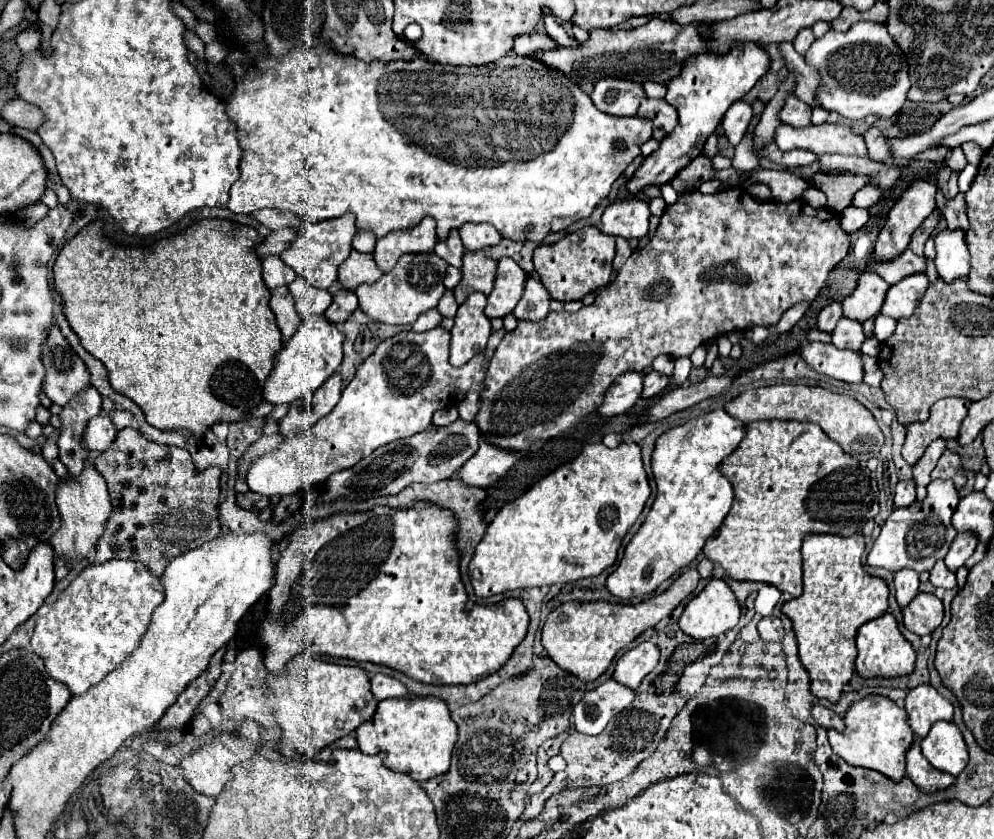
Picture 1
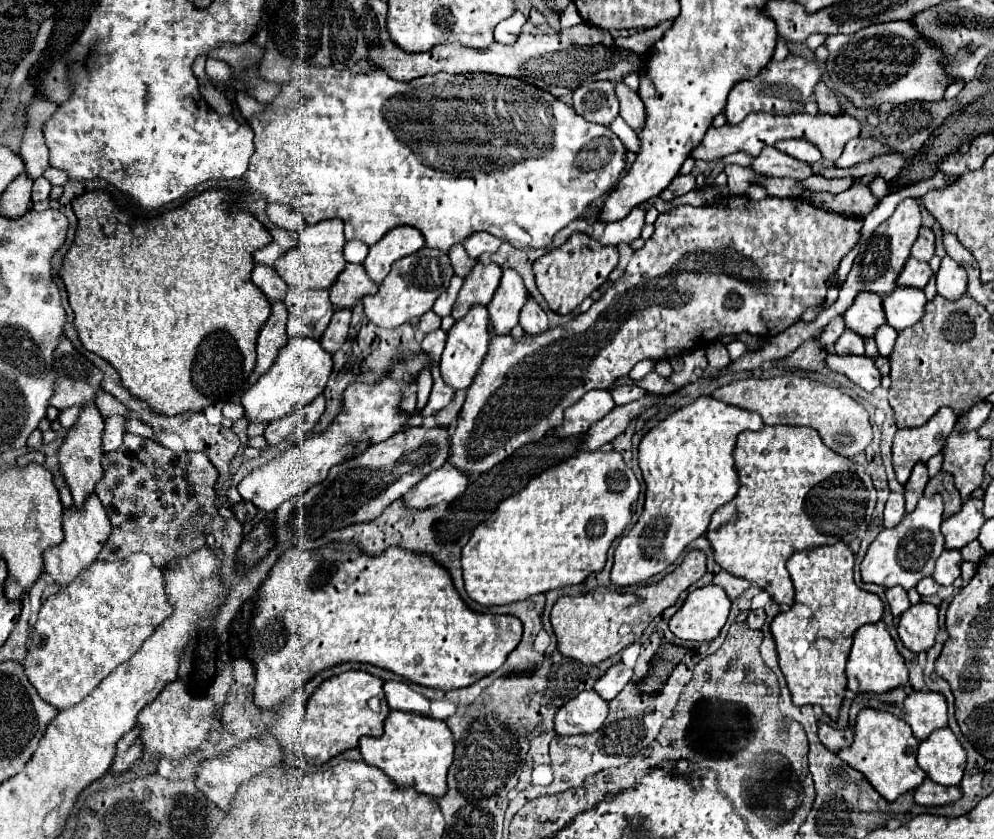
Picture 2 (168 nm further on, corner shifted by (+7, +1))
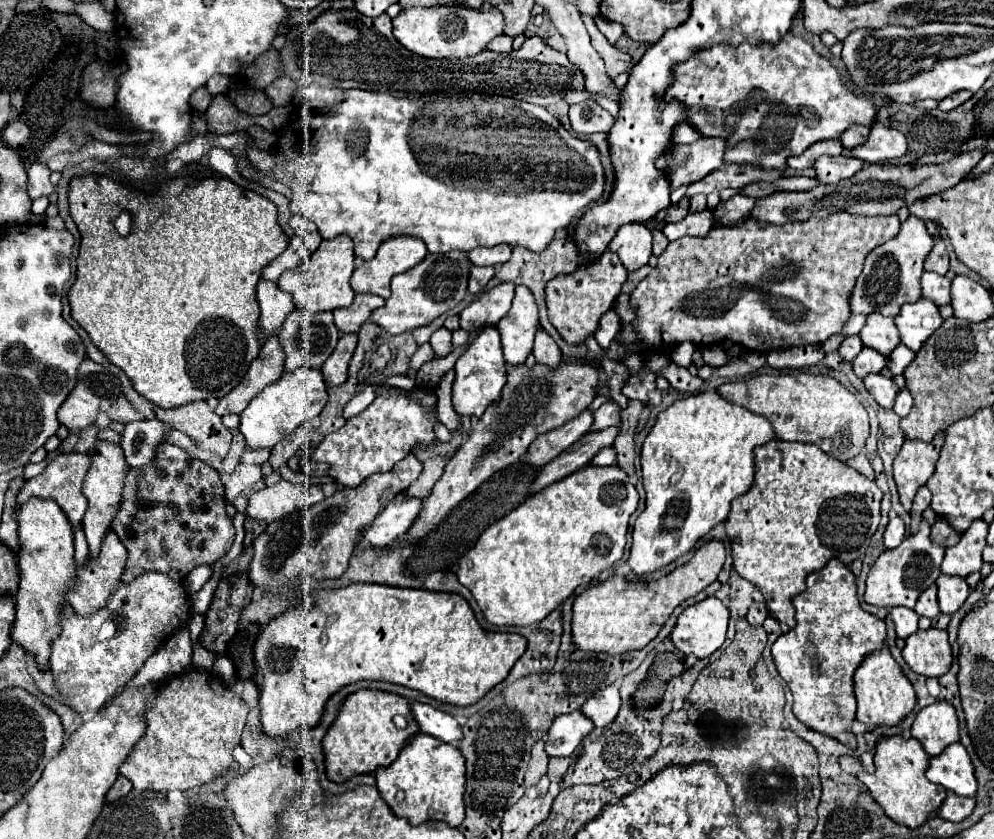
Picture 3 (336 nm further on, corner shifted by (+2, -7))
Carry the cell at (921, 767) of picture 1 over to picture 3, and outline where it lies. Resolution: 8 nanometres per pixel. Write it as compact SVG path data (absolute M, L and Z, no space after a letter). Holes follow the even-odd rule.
M947 793L947 799L943 801L941 809L939 809L939 817L947 819L947 821L953 821L953 823L959 823L963 821L965 817L969 817L975 809L975 799L969 799L969 797L959 797L955 793Z

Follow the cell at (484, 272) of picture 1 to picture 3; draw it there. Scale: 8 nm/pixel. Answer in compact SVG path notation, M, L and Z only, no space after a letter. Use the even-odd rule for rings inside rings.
M503 283L483 293L479 299L475 299L459 313L461 329L465 329L467 333L473 333L483 327L497 327L497 323L507 315L513 297L515 297L513 283Z

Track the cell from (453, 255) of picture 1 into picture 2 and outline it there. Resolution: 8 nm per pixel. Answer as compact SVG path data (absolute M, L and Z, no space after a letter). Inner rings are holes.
M456 243L454 247L450 247L448 255L450 255L450 263L452 263L456 275L458 275L458 277L466 277L466 275L470 273L472 265L474 265L474 259L470 259L470 257L466 255L462 243Z

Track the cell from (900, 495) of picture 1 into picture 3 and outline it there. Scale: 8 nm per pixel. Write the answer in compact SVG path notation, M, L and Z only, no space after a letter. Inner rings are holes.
M899 517L891 519L889 525L887 525L887 529L885 529L885 537L883 537L885 539L885 547L887 549L899 547L899 543L903 541L903 537L905 537L905 525L903 525L903 521Z

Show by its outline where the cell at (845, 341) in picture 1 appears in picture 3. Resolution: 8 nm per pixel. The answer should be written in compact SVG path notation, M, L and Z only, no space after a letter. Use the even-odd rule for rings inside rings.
M865 347L855 359L853 359L853 371L859 379L871 375L871 373L881 373L887 367L887 359L879 355L875 349Z

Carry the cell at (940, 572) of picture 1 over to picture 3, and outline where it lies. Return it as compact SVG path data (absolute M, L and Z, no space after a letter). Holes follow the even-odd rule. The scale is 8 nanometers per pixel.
M937 585L927 587L927 591L923 591L923 595L919 595L917 605L915 605L915 613L919 617L929 617L929 619L933 619L935 615L939 615L939 607L937 607Z

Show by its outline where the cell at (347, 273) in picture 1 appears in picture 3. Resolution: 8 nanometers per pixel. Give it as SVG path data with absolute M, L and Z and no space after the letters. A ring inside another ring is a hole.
M355 295L355 301L347 309L333 311L335 315L335 327L341 333L357 333L359 327L371 317L371 313L379 307L383 307L383 299L377 295Z

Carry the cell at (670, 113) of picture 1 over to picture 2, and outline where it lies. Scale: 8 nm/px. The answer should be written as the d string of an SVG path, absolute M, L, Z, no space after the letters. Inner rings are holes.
M622 81L616 83L616 95L618 95L618 99L620 99L622 119L624 119L636 133L640 133L642 127L646 125L646 107L644 107L642 99L638 97L638 93L630 91Z

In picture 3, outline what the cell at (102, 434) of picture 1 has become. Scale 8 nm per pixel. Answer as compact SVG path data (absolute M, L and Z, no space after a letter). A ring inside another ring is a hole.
M133 421L125 425L121 447L125 451L125 459L129 467L143 467L155 459L161 443L167 441L171 427L163 421Z

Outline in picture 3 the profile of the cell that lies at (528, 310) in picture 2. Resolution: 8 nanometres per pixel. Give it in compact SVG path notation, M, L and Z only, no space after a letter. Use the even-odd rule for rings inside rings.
M539 329L537 337L535 337L533 355L535 355L537 363L545 365L547 369L555 369L561 363L561 351L559 351L557 343L543 329Z

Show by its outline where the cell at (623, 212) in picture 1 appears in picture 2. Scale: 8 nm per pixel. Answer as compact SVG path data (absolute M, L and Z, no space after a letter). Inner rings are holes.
M640 207L632 209L628 217L620 221L606 223L604 233L600 235L602 245L618 245L618 243L632 243L634 239L640 237L640 229L644 225L644 211Z

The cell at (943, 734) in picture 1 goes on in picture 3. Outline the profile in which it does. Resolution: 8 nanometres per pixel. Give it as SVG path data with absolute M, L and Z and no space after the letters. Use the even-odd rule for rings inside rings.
M953 743L939 757L929 759L925 775L931 783L943 785L961 797L973 797L977 793L975 769L961 743Z

